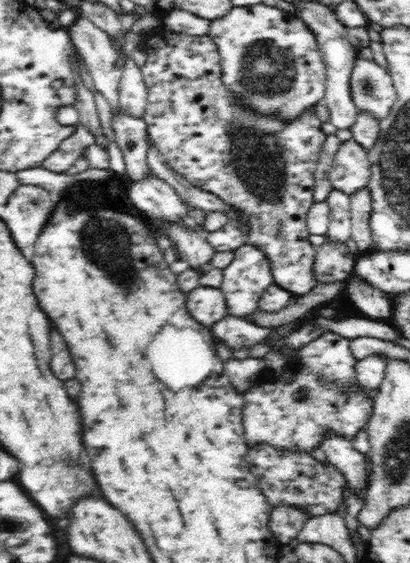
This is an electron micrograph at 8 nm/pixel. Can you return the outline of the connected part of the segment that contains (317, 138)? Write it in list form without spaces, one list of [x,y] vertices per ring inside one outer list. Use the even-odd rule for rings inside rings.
[[[161,27],[143,36],[140,48],[147,54],[141,74],[148,90],[144,121],[150,140],[168,165],[190,184],[220,197],[238,212],[250,231],[247,244],[256,245],[268,257],[275,283],[294,295],[309,293],[317,285],[313,264],[316,246],[310,243],[306,225],[307,212],[314,204],[314,173],[326,134],[322,131],[315,107],[294,121],[280,121],[278,115],[264,117],[242,107],[222,82],[220,55],[214,41],[206,34],[173,34]]]

